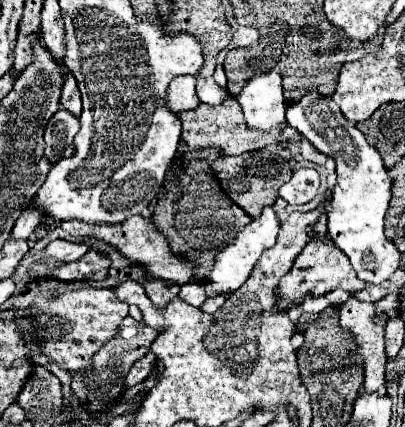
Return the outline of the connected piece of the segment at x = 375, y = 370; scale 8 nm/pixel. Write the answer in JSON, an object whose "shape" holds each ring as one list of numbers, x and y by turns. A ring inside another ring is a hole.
{"shape":[[350,298,340,306,340,326,350,330,358,344,358,354,364,358,364,390,376,392,384,386,386,354,384,354,384,326,386,318,376,316,374,304]]}

